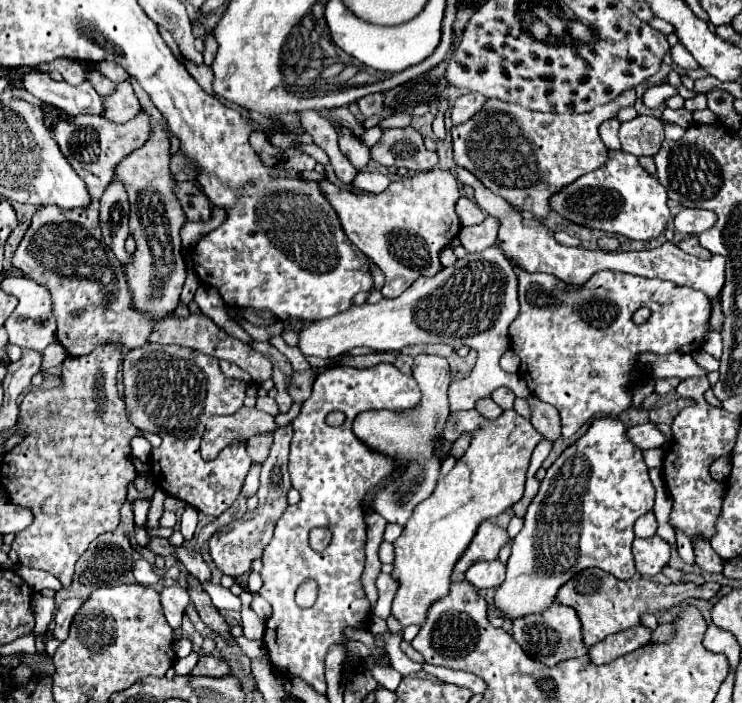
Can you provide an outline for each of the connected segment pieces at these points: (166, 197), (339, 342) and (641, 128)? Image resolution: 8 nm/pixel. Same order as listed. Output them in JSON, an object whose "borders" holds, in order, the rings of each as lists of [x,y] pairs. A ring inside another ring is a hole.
{"borders":[[[[152,124],[150,140],[128,154],[114,172],[114,180],[124,184],[130,202],[130,234],[136,240],[134,266],[128,266],[128,286],[132,290],[132,304],[142,316],[156,316],[174,312],[182,284],[186,278],[186,264],[180,252],[180,228],[186,218],[174,196],[174,180],[170,176],[170,142],[168,132],[160,124]]],[[[498,246],[468,254],[454,266],[442,268],[432,278],[418,278],[394,300],[352,306],[326,320],[312,322],[300,332],[298,348],[304,356],[336,358],[356,346],[372,350],[402,350],[410,344],[466,344],[478,350],[478,366],[470,378],[452,382],[450,410],[474,410],[480,398],[490,398],[500,386],[510,388],[518,398],[530,398],[526,382],[518,374],[506,374],[498,360],[510,348],[508,326],[518,318],[518,276]]],[[[636,116],[620,126],[622,150],[634,156],[656,156],[660,144],[664,142],[662,122],[654,116]]]]}

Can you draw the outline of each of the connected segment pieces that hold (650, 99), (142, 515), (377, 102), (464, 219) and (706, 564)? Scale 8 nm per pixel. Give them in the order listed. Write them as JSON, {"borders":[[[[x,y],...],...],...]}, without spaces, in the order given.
{"borders":[[[[670,84],[648,88],[646,94],[644,94],[644,104],[650,106],[650,108],[656,108],[660,102],[664,102],[666,98],[670,98],[674,92],[678,92],[678,90],[674,86],[670,86]]],[[[134,500],[132,506],[134,506],[134,520],[136,520],[136,524],[144,526],[148,510],[150,510],[150,502],[148,500]]],[[[368,94],[368,96],[364,96],[364,98],[358,100],[358,106],[360,106],[364,118],[368,118],[372,114],[380,114],[380,110],[384,106],[384,98],[382,96],[384,94]]],[[[460,198],[456,202],[456,214],[460,218],[460,222],[464,226],[474,226],[474,224],[480,224],[484,222],[484,212],[470,200],[470,198]]],[[[694,538],[692,540],[692,546],[694,546],[694,554],[696,554],[696,564],[706,570],[706,572],[716,572],[720,574],[722,572],[722,564],[724,560],[716,554],[716,550],[710,546],[710,540],[708,538]]]]}

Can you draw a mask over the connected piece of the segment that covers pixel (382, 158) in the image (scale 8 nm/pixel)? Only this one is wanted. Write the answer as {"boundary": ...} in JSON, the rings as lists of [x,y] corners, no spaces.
{"boundary":[[[412,126],[386,130],[384,138],[370,148],[370,156],[386,168],[404,166],[414,172],[432,170],[438,164],[438,154],[426,150],[424,136]]]}

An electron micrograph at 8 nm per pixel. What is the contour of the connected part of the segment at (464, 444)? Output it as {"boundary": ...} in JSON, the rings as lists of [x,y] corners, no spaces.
{"boundary":[[[462,434],[454,444],[452,444],[452,448],[450,448],[450,456],[454,456],[456,460],[460,460],[462,456],[464,456],[464,452],[468,450],[468,446],[470,446],[470,440],[472,440],[472,434]]]}

